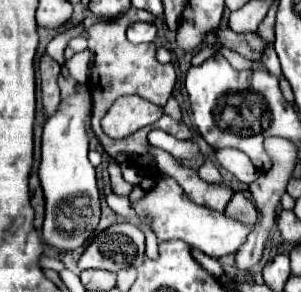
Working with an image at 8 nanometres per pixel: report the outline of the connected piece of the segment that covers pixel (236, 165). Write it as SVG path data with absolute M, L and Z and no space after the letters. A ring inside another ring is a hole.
M224 148L216 152L216 160L220 162L222 168L226 168L230 174L234 174L240 182L248 184L254 182L254 178L258 178L258 170L252 166L250 158L244 152L232 150L232 148Z

